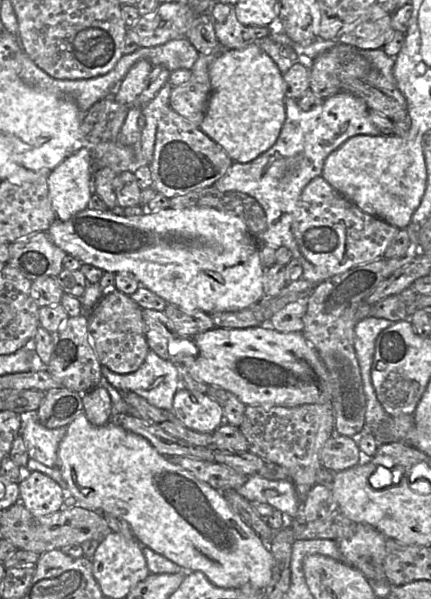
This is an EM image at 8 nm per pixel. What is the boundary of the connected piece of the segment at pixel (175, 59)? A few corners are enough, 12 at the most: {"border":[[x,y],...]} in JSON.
{"border":[[187,38],[123,55],[124,72],[142,59],[170,72],[190,70],[199,52]]}

